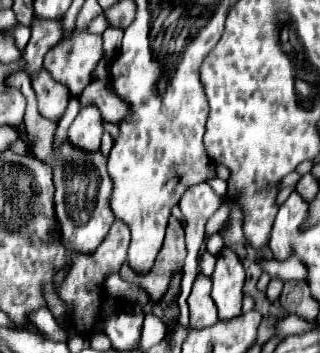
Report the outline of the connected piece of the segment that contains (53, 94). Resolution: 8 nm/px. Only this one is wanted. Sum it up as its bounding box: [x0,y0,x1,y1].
[32,70,72,122]

